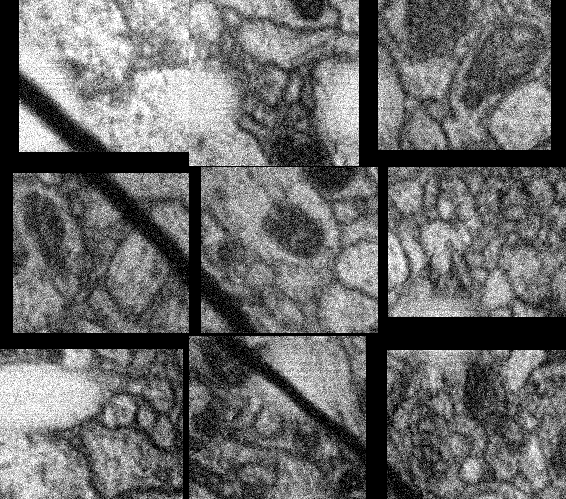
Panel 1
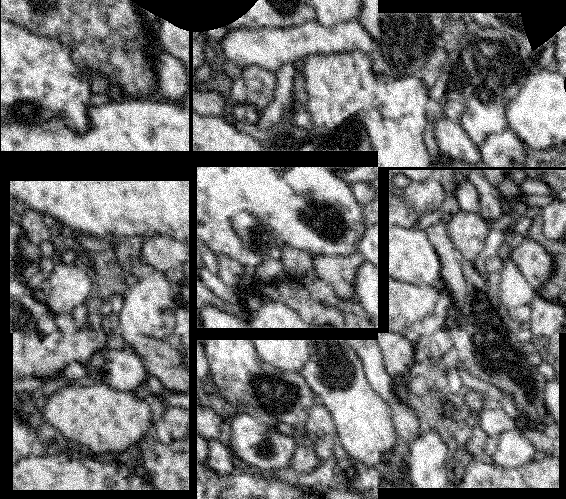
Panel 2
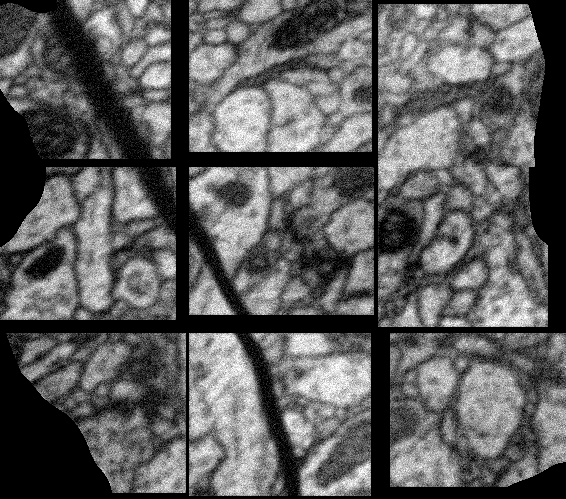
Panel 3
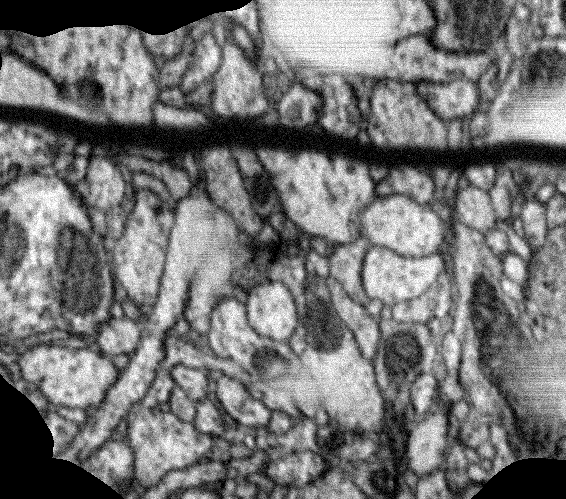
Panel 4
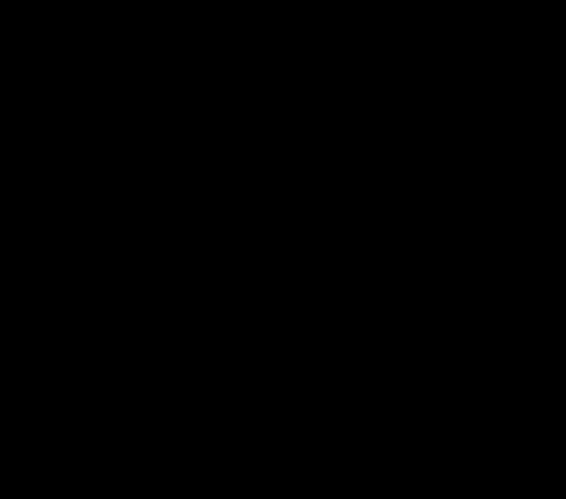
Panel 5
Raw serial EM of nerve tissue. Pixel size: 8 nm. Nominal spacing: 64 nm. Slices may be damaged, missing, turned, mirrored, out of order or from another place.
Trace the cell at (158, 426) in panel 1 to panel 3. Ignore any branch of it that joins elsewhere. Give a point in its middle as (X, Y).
(473, 275)

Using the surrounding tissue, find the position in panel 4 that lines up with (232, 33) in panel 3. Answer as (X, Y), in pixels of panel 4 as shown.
(495, 235)

